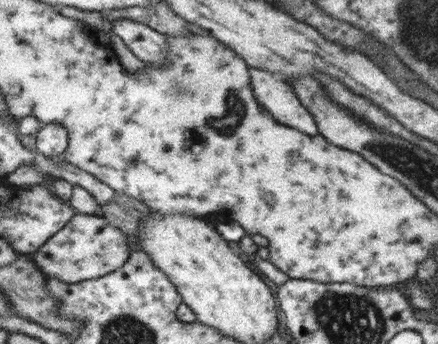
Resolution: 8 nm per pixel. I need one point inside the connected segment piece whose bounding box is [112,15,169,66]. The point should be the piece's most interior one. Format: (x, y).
(150, 46)

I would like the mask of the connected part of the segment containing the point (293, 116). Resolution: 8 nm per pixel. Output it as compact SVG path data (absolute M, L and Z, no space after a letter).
M249 67L249 75L255 99L270 112L276 122L310 136L319 134L314 117L302 106L287 81L259 68Z

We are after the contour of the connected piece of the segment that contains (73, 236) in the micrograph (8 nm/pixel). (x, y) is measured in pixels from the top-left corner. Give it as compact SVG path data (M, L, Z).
M76 214L58 234L50 238L37 253L31 254L38 270L48 277L68 284L76 284L114 273L129 261L130 248L127 236L106 219L86 214Z

